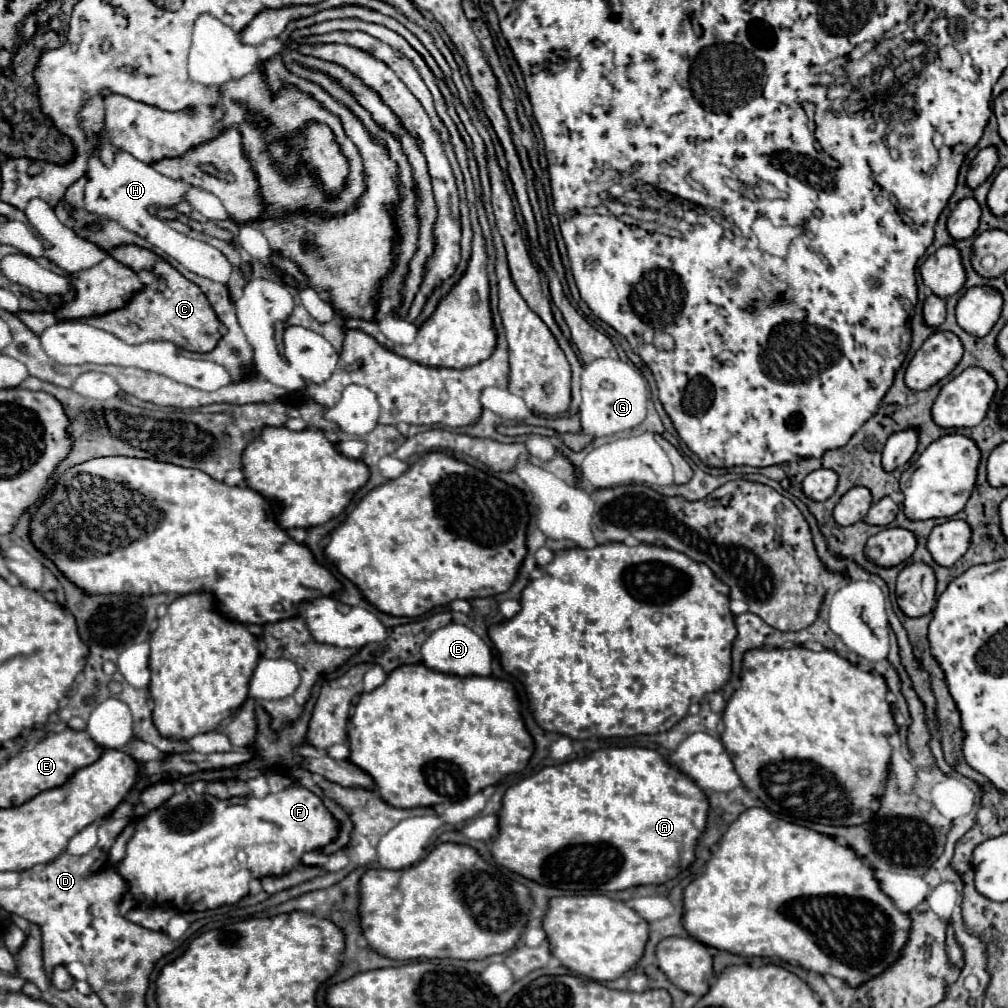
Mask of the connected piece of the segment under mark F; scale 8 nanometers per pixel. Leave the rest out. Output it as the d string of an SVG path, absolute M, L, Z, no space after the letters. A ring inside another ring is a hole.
M291 785L285 787L283 791L275 793L275 795L267 795L265 799L257 799L257 797L233 797L227 801L219 801L213 795L195 795L191 789L183 789L179 793L175 793L169 801L165 801L165 805L161 805L159 809L149 811L145 817L141 817L135 825L135 835L131 837L129 845L127 845L127 855L125 859L117 865L117 871L129 881L129 891L135 899L139 901L153 901L153 903L163 903L163 905L175 905L183 911L205 911L205 909L215 909L221 905L231 905L237 903L243 895L249 893L249 881L251 879L259 879L265 875L283 875L287 871L291 871L293 867L297 867L301 863L301 855L307 851L315 851L321 849L323 845L335 841L337 837L337 823L333 819L333 815L323 807L321 799L317 795L313 795L311 791L299 787L299 785Z

